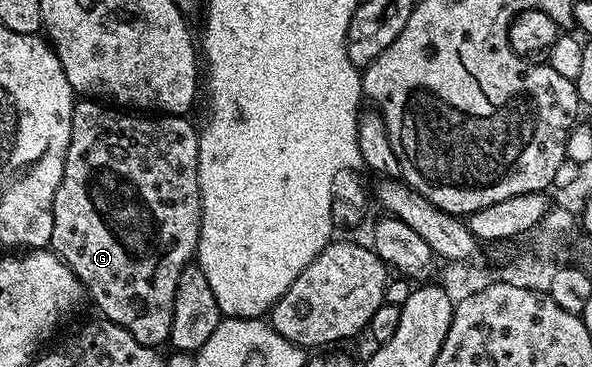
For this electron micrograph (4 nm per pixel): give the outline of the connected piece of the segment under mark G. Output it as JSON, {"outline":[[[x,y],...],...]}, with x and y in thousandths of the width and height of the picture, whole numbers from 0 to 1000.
{"outline":[[[135,270],[122,292],[122,365],[118,401],[111,411],[111,444],[105,466],[105,499],[98,499],[91,531],[91,629],[86,687],[96,689],[125,738],[125,749],[142,774],[144,801],[171,842],[174,872],[189,875],[199,891],[220,902],[226,924],[242,940],[270,946],[287,913],[294,858],[294,793],[301,782],[301,749],[331,700],[331,668],[338,659],[338,490],[334,488],[334,422],[338,379],[334,351],[318,332],[311,313],[225,313],[196,292],[184,292],[160,270]]]}

